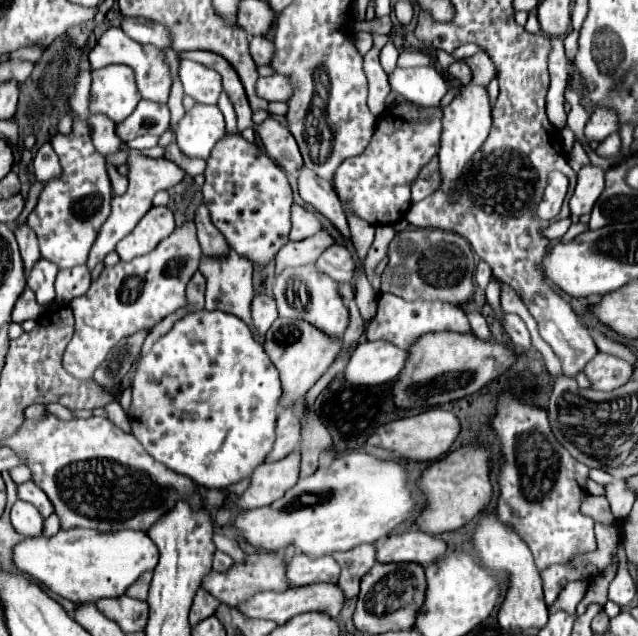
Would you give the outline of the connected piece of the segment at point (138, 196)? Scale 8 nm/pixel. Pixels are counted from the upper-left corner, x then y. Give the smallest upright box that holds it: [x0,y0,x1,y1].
[86,145,184,271]

